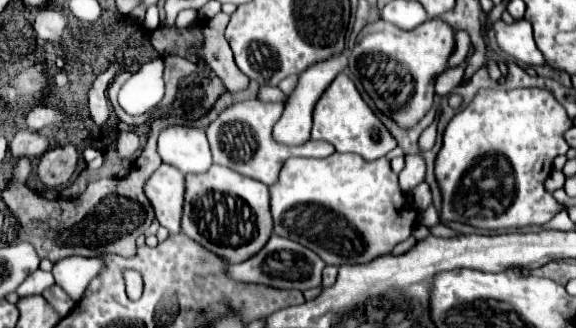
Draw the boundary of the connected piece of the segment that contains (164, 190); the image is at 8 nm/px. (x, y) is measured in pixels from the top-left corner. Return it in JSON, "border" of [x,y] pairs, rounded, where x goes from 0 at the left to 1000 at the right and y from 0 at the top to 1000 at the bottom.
{"border":[[[280,497],[280,509],[255,546],[252,595],[269,637],[269,662],[297,710],[314,704],[314,643],[318,643],[321,534],[307,509]]]}

